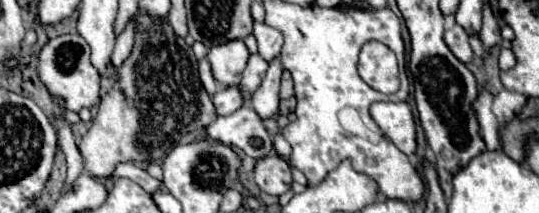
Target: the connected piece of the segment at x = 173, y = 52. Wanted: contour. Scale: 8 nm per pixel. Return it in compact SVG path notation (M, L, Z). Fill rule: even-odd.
M139 19L135 49L117 69L117 81L101 99L91 129L77 143L85 171L95 179L113 175L119 163L151 163L163 159L173 145L191 143L201 129L217 117L211 97L205 93L193 49L179 39L167 21Z

